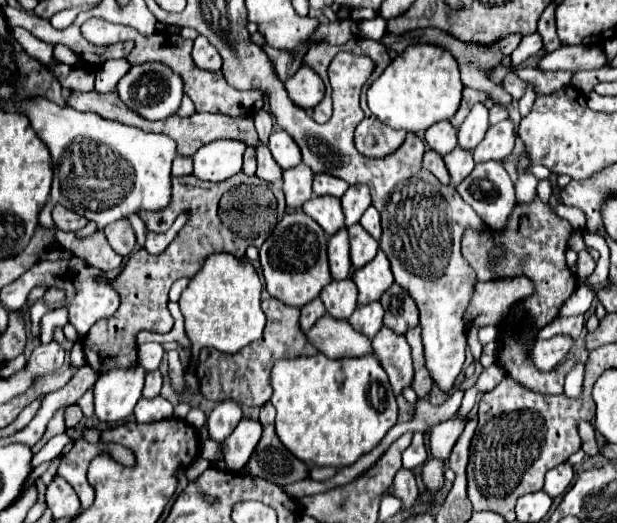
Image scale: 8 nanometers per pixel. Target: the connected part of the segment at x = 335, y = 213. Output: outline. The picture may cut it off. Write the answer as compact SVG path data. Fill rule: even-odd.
M312 196L304 204L304 212L310 218L314 218L328 236L334 236L334 232L340 232L342 228L346 228L340 200L334 196Z

